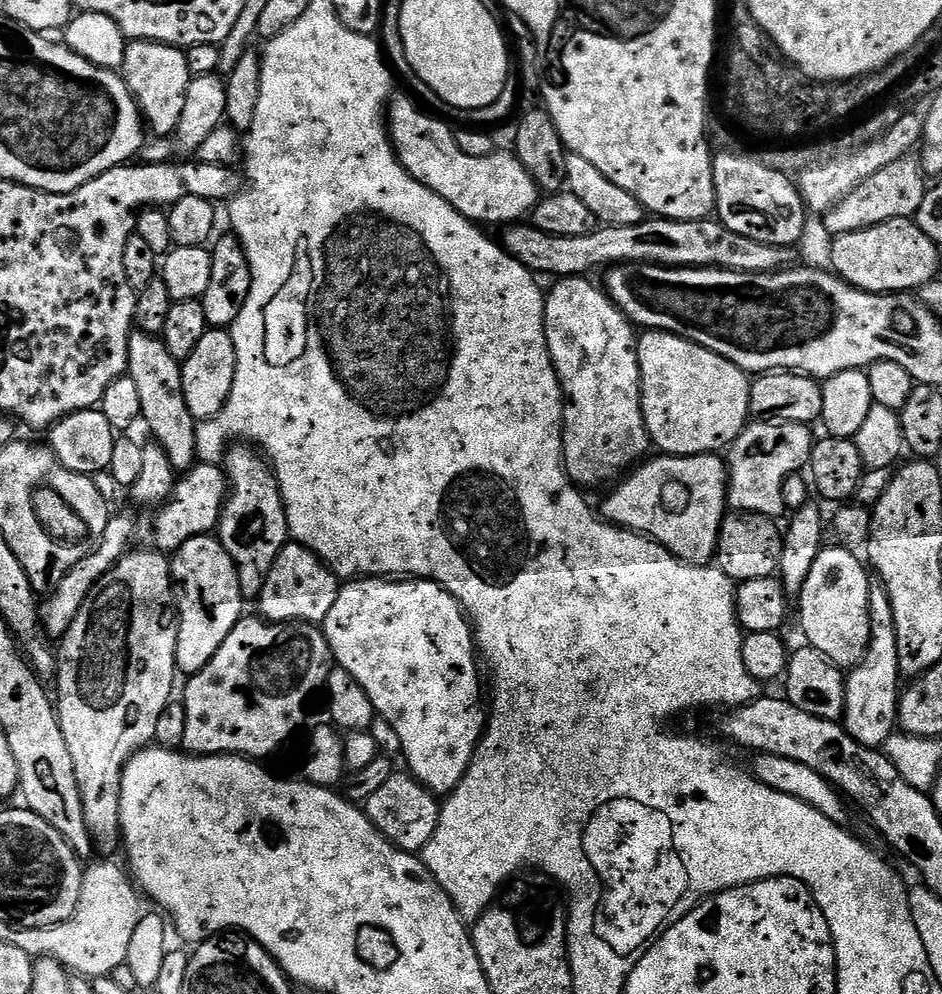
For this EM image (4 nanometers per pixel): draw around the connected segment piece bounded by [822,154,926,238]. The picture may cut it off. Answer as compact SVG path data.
M912 154L903 156L898 162L890 162L890 166L882 166L878 174L870 174L866 182L850 190L846 198L839 200L829 212L823 213L824 228L829 232L829 237L835 238L842 234L867 230L870 226L878 226L894 218L907 220L915 217L918 206L922 206L925 191L926 177L919 159Z

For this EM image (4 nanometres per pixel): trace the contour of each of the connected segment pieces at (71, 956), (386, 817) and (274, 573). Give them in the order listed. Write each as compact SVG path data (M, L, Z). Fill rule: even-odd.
M98 860L94 866L89 865L85 869L78 906L75 907L75 914L65 923L56 924L53 928L12 928L6 936L10 946L26 950L26 954L33 958L57 960L69 971L89 978L111 975L118 965L125 963L131 935L134 934L138 922L144 915L143 899L132 883L131 877L122 866L121 869L114 863L116 862L112 860Z
M411 774L392 776L390 782L384 783L374 794L374 798L366 802L366 811L372 825L391 844L413 854L419 853L426 846L426 842L430 842L440 821L441 807L441 801Z
M290 542L274 558L274 566L266 578L266 586L262 586L258 597L259 615L276 624L284 624L288 620L301 620L304 624L323 625L326 614L330 614L330 606L334 606L334 598L338 598L342 584L335 572L314 555L308 548Z

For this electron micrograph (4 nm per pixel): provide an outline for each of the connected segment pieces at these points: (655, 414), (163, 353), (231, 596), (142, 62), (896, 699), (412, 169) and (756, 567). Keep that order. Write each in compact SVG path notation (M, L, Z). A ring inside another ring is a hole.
M651 330L645 331L639 337L636 345L636 357L640 363L640 401L642 402L642 410L644 411L644 421L648 427L648 435L651 443L660 447L661 453L670 456L702 456L705 454L716 454L721 450L719 448L727 449L740 437L740 433L744 431L746 425L750 420L750 413L748 407L750 406L750 390L752 389L750 383L749 373L743 372L738 365L730 362L726 358L722 358L718 354L714 354L710 350L706 350L702 346L698 346L694 342L690 342L681 336L675 336L669 332L653 332Z
M139 330L133 331L130 338L130 350L128 351L128 370L126 375L134 378L138 395L142 401L142 424L152 431L151 439L166 450L166 458L170 458L170 466L176 468L177 473L183 474L197 463L198 460L198 441L196 438L196 429L198 421L192 417L190 410L186 407L186 396L182 394L182 370L180 369L181 361L166 350L163 339L160 336L151 336Z
M215 535L190 538L190 542L174 553L170 563L178 617L176 666L184 674L201 672L222 642L226 642L226 634L230 634L245 615L246 601L238 586L234 562Z
M153 40L131 41L124 51L122 75L140 107L147 131L151 135L153 132L156 136L171 137L178 126L178 118L182 118L182 110L186 106L186 90L193 78L185 49Z
M868 585L868 613L870 614L870 642L862 659L847 673L844 728L857 742L867 748L883 749L884 743L897 731L900 714L902 673L898 662L898 634L894 634L894 612L884 585Z
M396 94L386 109L388 135L405 170L477 226L507 226L523 221L536 207L542 193L518 157L503 150L491 152L489 156L466 154L458 146L455 131L448 129L438 117L423 112L416 103L407 94Z
M729 511L725 515L717 536L715 567L722 570L734 582L773 578L779 573L784 534L779 524L771 516L753 512Z

